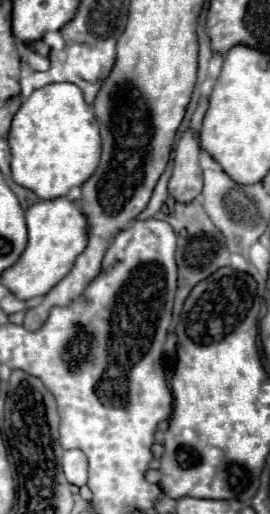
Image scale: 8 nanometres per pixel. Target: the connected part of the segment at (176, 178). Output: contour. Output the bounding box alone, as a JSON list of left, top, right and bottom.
[168,128,202,202]

